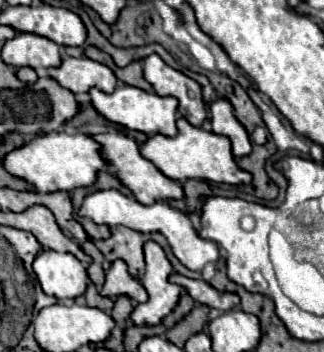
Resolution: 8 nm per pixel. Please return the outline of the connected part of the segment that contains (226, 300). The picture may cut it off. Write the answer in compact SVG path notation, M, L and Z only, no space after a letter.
M172 273L170 275L170 281L176 283L176 285L182 285L190 297L202 305L208 305L212 309L218 309L218 311L230 311L234 307L240 305L240 297L236 293L224 293L224 291L218 291L214 289L212 285L208 285L206 281L202 279L188 279L184 275L178 275L178 273Z

